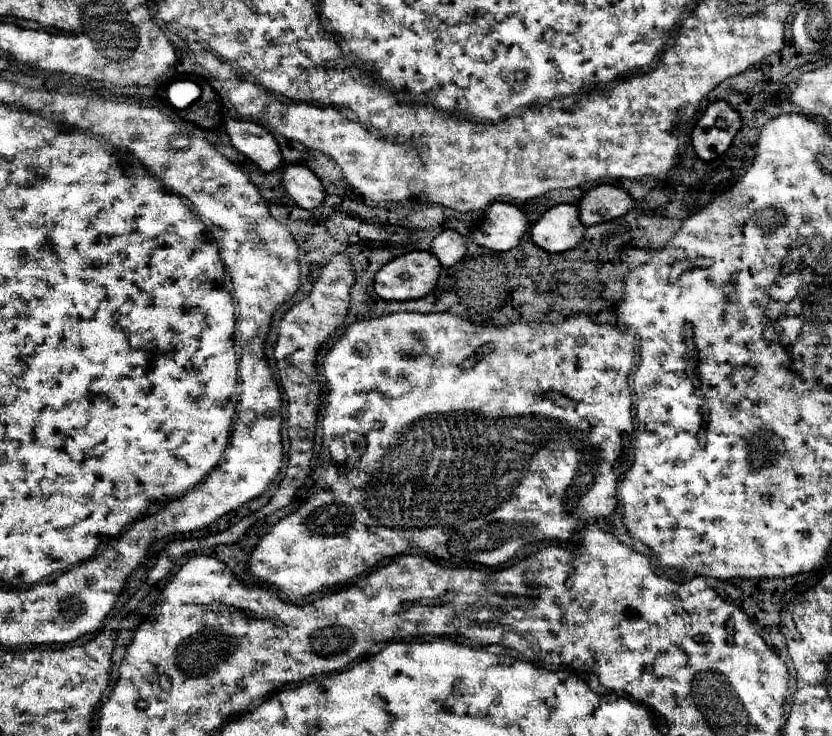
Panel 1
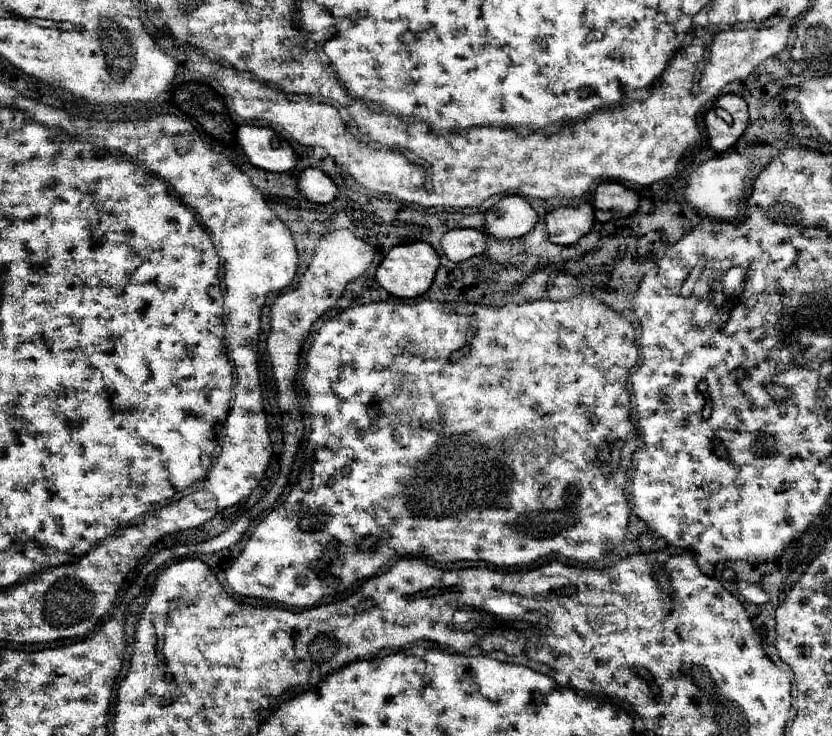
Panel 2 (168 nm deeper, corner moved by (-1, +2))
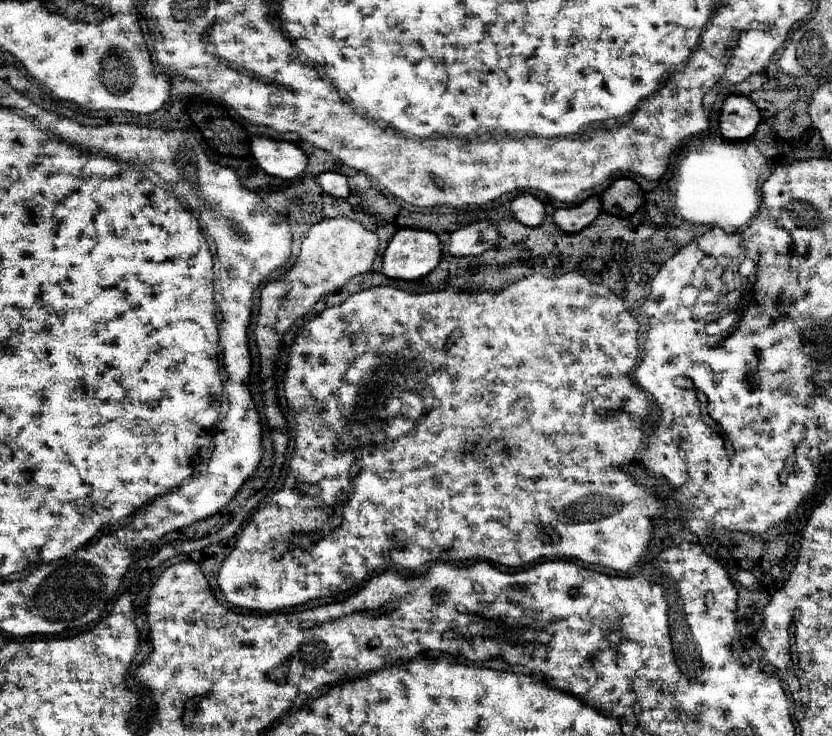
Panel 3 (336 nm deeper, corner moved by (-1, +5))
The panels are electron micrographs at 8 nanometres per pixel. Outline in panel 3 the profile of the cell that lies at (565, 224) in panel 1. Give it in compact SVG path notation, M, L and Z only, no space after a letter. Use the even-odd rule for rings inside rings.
M593 195L581 205L575 205L569 209L557 209L553 213L553 221L565 233L579 233L581 229L585 229L585 225L593 223L599 213L601 213L601 199Z

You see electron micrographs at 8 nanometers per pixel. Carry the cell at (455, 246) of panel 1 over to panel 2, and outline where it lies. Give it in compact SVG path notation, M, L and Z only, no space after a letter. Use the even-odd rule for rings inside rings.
M455 228L441 238L441 246L445 256L451 262L463 262L463 260L469 260L471 256L485 252L487 236L481 230Z

